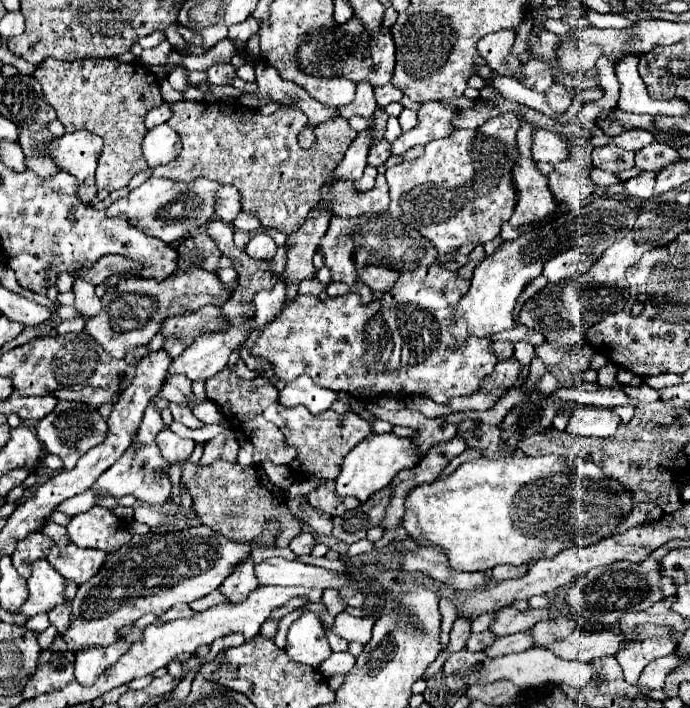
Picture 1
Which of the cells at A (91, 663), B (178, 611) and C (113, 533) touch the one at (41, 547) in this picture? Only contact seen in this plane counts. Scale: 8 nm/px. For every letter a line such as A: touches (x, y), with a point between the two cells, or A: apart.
A: apart
B: apart
C: apart

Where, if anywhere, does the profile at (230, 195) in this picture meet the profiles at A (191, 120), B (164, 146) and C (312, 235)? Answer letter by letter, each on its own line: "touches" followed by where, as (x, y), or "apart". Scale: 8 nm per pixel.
A: touches (237, 191)
B: apart
C: apart

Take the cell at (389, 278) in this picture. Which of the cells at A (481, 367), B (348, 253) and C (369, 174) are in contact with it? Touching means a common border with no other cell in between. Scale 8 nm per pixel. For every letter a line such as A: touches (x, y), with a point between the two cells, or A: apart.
A: touches (393, 284)
B: touches (380, 265)
C: apart

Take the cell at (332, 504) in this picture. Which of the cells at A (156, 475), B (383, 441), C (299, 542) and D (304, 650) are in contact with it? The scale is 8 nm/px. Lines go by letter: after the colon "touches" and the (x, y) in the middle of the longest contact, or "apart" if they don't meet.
A: apart
B: touches (344, 496)
C: apart
D: apart

